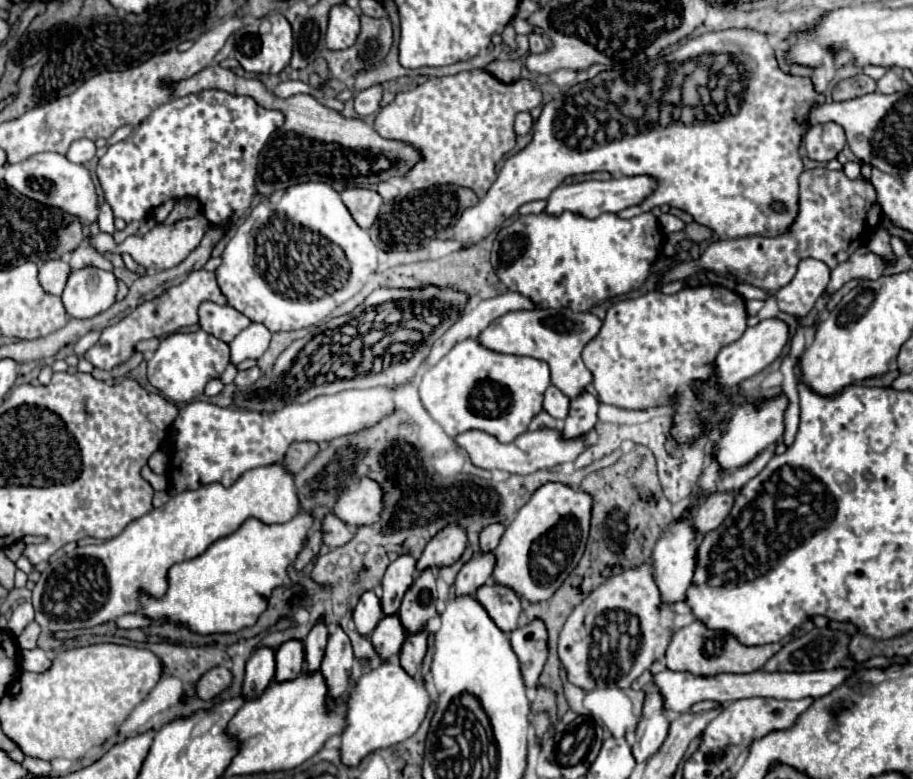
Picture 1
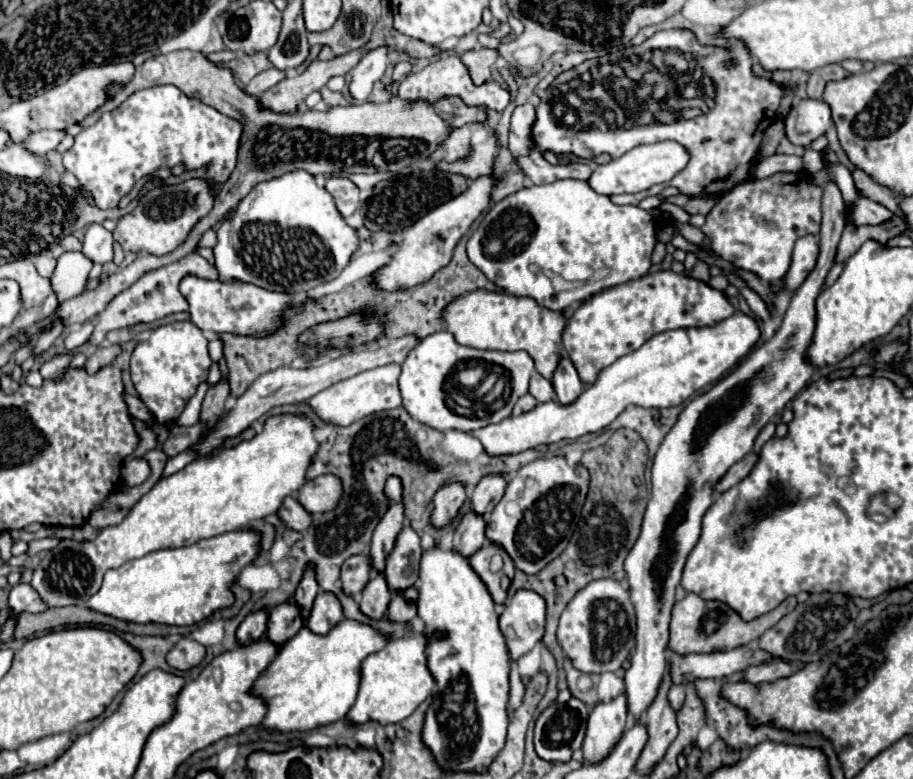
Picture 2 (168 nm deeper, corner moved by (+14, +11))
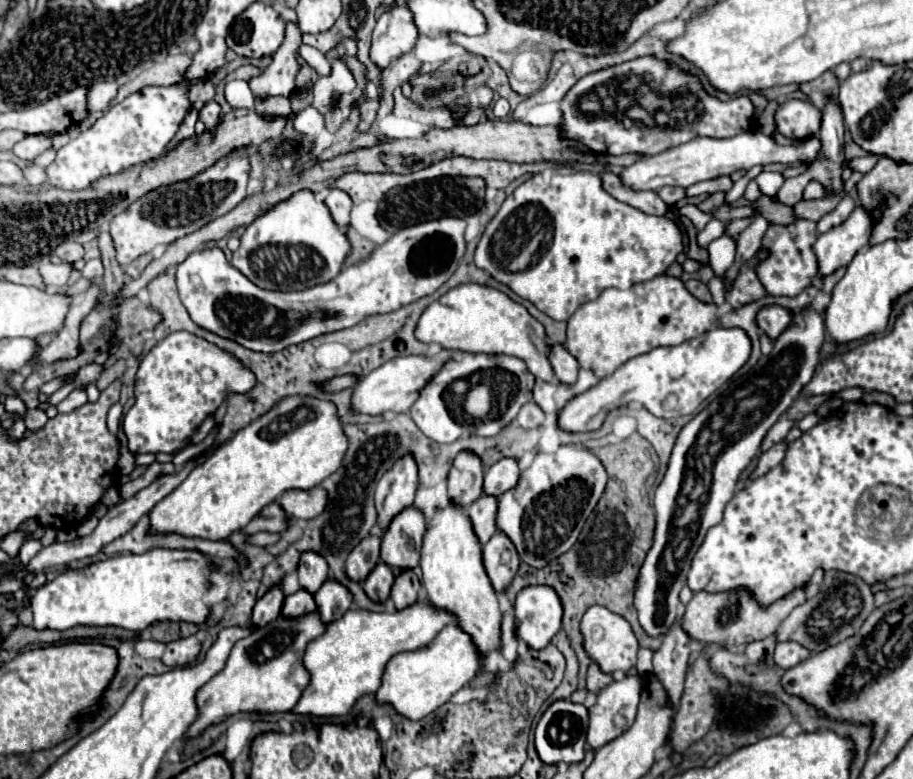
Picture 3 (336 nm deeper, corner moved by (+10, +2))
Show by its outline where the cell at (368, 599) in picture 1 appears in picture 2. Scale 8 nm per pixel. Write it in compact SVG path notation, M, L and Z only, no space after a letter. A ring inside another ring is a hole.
M352 556L342 566L342 592L346 596L358 596L364 590L364 584L370 580L370 558L366 556Z

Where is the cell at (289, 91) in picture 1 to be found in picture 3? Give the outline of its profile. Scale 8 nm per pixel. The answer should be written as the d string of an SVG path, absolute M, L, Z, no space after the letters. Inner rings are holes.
M240 79L228 81L224 87L224 97L232 109L252 109L254 107L254 97L246 81L240 81Z

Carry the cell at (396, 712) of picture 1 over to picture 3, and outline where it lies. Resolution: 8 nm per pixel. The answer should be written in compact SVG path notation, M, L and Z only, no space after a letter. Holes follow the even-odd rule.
M452 623L446 625L424 649L394 655L386 665L382 687L376 691L376 699L380 703L392 703L400 715L418 721L450 701L450 697L472 681L480 669L482 655L472 637L468 637L458 623Z

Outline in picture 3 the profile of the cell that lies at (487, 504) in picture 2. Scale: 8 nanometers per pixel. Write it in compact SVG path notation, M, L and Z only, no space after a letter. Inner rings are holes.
M502 457L500 461L486 469L484 493L500 497L504 491L512 489L518 483L518 477L520 477L518 461L514 457Z

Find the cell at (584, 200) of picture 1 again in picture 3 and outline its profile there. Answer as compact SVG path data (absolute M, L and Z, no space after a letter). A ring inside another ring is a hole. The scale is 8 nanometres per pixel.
M748 131L748 133L740 133L736 137L728 137L728 139L696 137L684 145L672 147L664 153L636 161L634 165L626 167L620 173L620 177L624 179L624 183L634 187L636 191L646 191L646 189L654 191L654 189L666 187L666 185L690 187L690 185L706 181L706 179L714 179L720 175L732 175L734 171L748 171L754 165L770 165L770 163L792 165L796 161L802 161L810 167L812 161L820 153L822 153L822 143L816 135L806 137L806 139L798 139L792 145L780 145L772 137L762 135L760 131Z

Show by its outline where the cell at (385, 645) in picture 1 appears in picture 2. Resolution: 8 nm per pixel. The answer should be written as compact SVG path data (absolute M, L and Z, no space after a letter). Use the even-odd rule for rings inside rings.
M372 574L370 582L366 584L366 588L362 590L362 596L360 596L360 610L372 620L382 620L386 616L390 598L392 598L392 594L386 586L384 574Z

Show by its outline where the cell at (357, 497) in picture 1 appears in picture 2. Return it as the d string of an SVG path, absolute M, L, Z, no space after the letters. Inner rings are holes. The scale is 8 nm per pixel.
M324 474L304 484L298 500L308 512L316 514L336 508L336 504L340 504L340 496L344 496L344 486L340 484L340 478L334 474Z

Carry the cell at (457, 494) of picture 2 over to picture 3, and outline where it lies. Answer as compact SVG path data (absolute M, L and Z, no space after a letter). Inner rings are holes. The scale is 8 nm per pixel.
M460 451L454 459L454 465L448 473L448 495L456 505L470 505L484 493L482 487L484 467L476 453Z

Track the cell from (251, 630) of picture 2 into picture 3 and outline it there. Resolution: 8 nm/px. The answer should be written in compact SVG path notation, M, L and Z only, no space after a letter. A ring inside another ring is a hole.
M276 583L256 601L254 611L252 611L252 619L250 619L252 625L260 627L260 625L266 625L266 623L274 621L282 611L282 603L284 603L282 583Z

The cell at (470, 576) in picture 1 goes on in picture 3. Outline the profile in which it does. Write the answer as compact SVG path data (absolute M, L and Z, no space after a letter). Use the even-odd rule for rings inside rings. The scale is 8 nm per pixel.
M480 495L472 505L466 507L468 517L472 519L474 531L484 545L496 531L496 511L498 511L498 499L492 495Z

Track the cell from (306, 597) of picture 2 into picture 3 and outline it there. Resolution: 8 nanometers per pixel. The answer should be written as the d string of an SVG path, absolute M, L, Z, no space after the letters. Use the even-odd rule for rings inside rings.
M302 553L296 571L300 577L300 587L310 593L316 593L328 579L328 563L324 561L324 557L320 557L320 553Z

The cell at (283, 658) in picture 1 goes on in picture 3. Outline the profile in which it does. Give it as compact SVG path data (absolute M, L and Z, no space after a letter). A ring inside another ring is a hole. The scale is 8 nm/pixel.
M300 589L300 591L296 591L296 593L286 597L284 607L282 607L282 615L284 617L300 617L300 615L310 613L314 609L316 609L314 595L308 593L306 589Z

